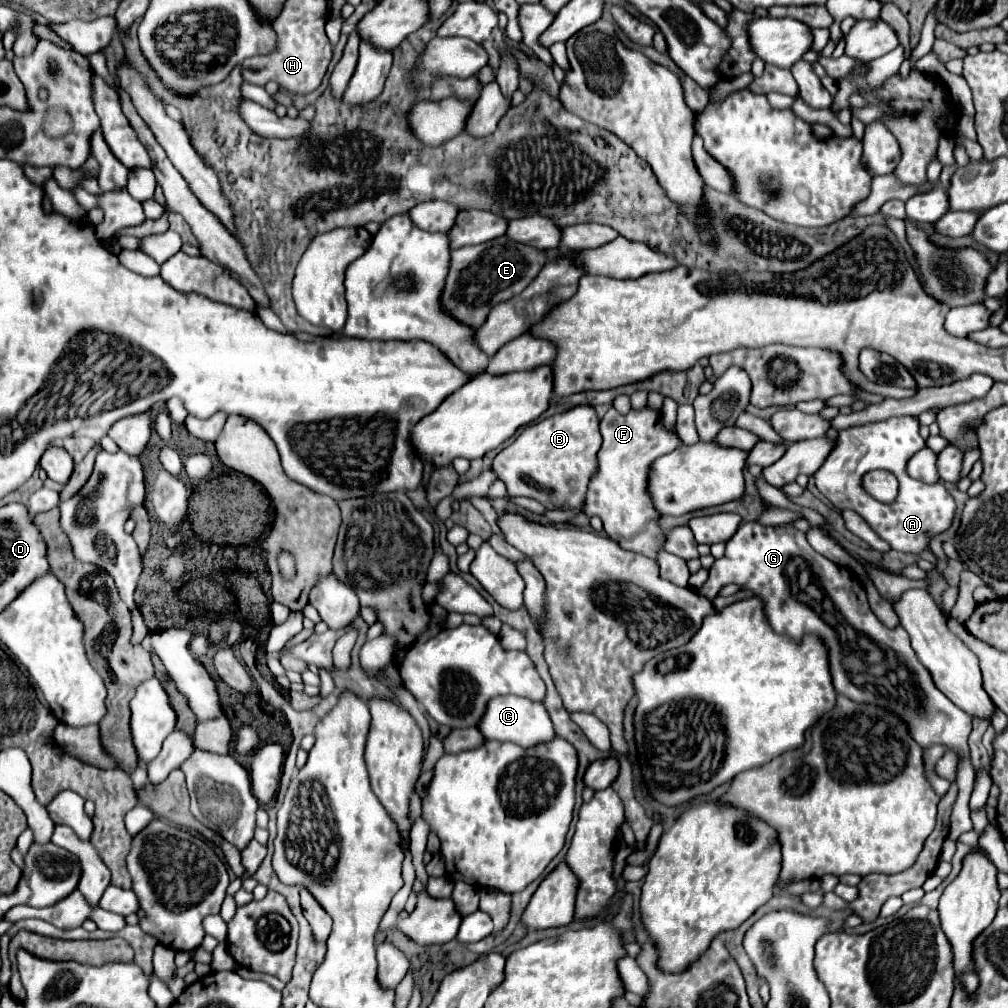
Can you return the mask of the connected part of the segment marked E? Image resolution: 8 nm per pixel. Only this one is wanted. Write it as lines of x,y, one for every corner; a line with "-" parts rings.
505,236
479,246
465,246
453,250
449,274
445,278
445,286
439,298
441,308
457,322
471,328
479,328
495,304
509,300
521,290
525,290
543,266
545,264
543,260
539,260
537,248
531,248
527,244
515,244

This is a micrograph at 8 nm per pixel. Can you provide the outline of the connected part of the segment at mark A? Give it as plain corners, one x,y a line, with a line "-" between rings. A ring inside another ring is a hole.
913,416
889,418
883,422
853,426
849,430
841,430
831,454
823,462
823,466
815,472
815,484
819,492
837,508
851,508
885,540
893,550
919,554
923,552
931,538
951,526
955,514
955,502
945,490
943,484
925,484
907,476
905,466
907,460
925,446
925,440
919,434
919,420
-
883,468
893,472
899,478
899,496
891,504
881,504
871,498
861,488
861,476
869,470

